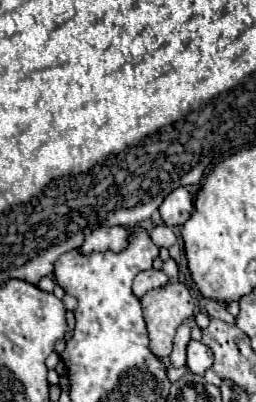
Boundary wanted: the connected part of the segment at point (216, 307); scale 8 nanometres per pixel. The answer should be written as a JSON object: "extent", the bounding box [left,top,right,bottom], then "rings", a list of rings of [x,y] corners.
{"extent":[205,301,235,323],"rings":[[[207,301],[207,303],[205,303],[205,311],[207,311],[211,317],[215,317],[215,319],[221,319],[221,321],[225,321],[225,323],[235,323],[235,317],[225,309],[225,305],[221,305],[221,303],[217,303],[217,301]]]}

